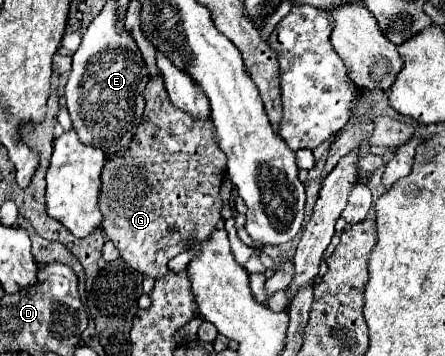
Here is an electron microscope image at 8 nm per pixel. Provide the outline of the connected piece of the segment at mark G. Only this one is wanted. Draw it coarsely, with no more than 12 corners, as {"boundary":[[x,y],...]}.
{"boundary":[[162,77],[102,171],[102,231],[138,273],[202,243],[226,157]]}

